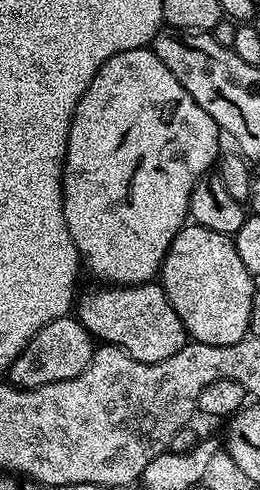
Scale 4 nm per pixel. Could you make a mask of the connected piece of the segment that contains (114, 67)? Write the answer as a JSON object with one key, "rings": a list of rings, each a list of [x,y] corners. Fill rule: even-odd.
{"rings":[[[148,47],[138,49],[126,49],[114,57],[110,57],[94,73],[86,93],[78,101],[76,112],[72,114],[72,124],[68,134],[68,148],[64,158],[64,216],[66,225],[70,229],[70,237],[74,237],[74,245],[78,249],[83,266],[92,275],[97,275],[100,281],[108,285],[123,285],[132,287],[135,283],[150,283],[159,276],[160,266],[164,263],[166,253],[174,241],[174,237],[185,227],[189,218],[188,206],[190,205],[190,193],[194,185],[203,175],[209,174],[217,162],[220,151],[220,139],[222,132],[216,126],[216,122],[186,93],[186,89],[162,65],[162,61],[156,56],[156,52]]]}

